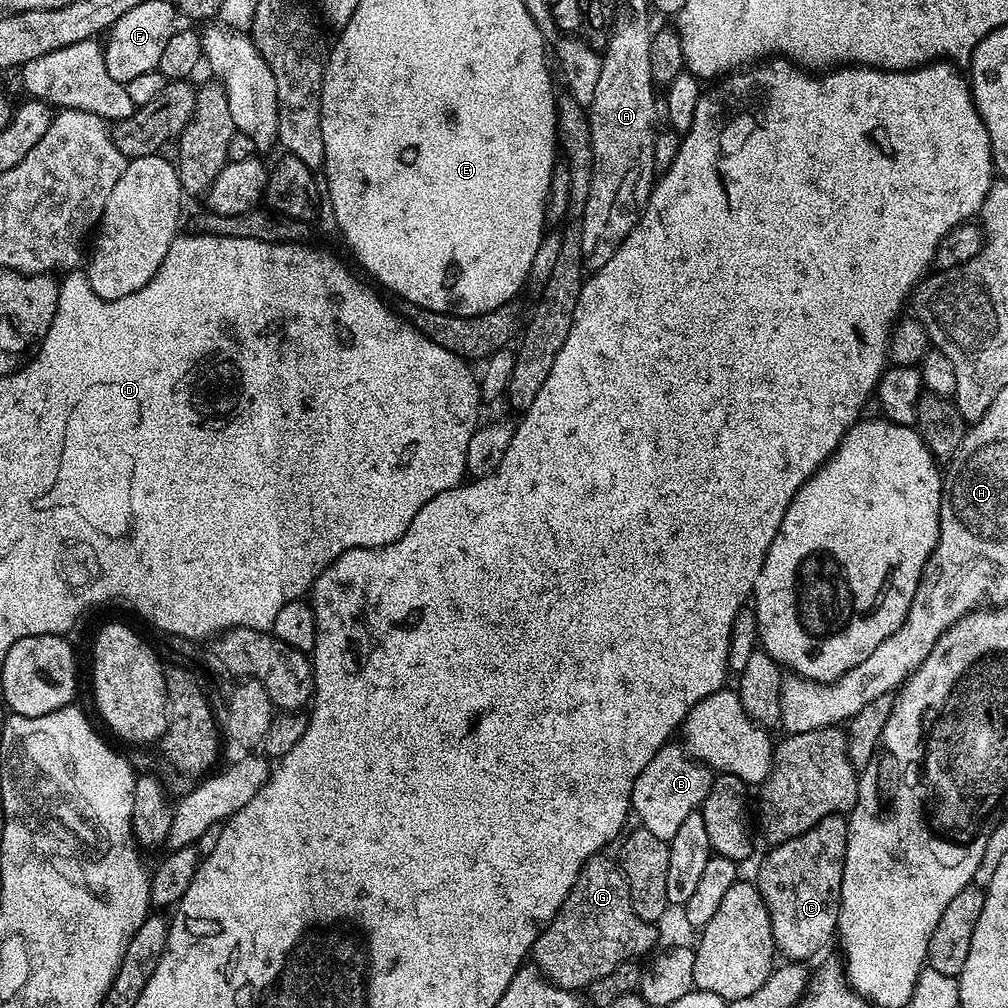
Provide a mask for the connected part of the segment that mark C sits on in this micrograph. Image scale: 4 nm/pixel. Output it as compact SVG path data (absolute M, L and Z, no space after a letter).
M843 815L827 816L822 818L822 822L818 822L810 830L806 830L806 834L802 834L798 838L790 838L786 842L775 845L771 849L772 853L764 860L764 865L760 868L760 873L754 877L754 883L760 889L762 898L766 902L766 908L770 914L770 922L772 926L772 933L774 934L774 942L776 943L776 951L782 957L787 958L792 962L808 962L811 956L816 956L828 943L833 943L834 937L838 932L838 925L840 922L840 891L842 890L842 874L844 873L844 866L846 864L846 846L848 845L848 822Z

